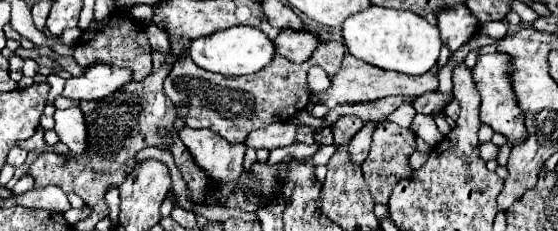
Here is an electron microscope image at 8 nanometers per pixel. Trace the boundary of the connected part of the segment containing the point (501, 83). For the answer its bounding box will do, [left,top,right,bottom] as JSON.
[472,54,528,146]

